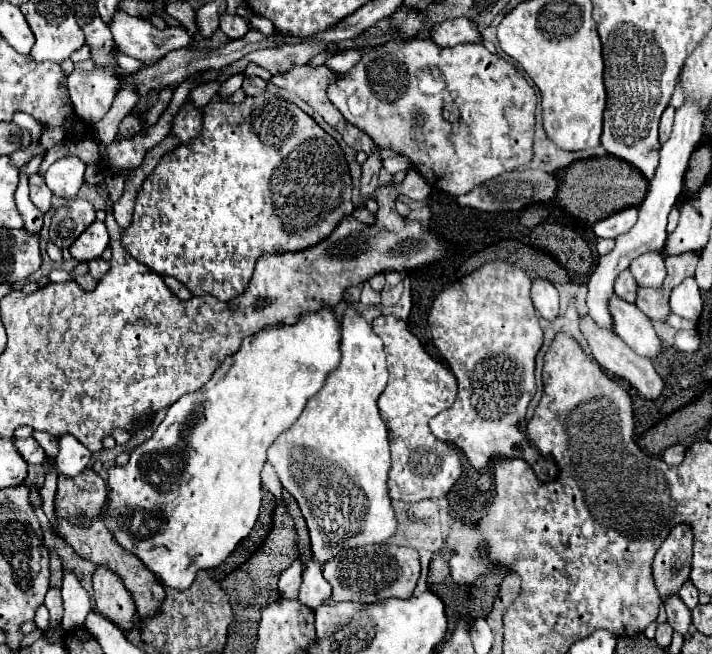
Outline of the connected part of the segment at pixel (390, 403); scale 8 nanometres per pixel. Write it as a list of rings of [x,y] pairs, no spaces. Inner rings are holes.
[[[377,316],[373,332],[383,340],[389,366],[389,382],[379,396],[379,412],[389,430],[391,472],[389,496],[403,502],[445,496],[461,476],[457,452],[429,430],[431,416],[447,410],[457,396],[457,378],[449,366],[425,352],[421,342],[409,332],[407,324],[395,316]]]

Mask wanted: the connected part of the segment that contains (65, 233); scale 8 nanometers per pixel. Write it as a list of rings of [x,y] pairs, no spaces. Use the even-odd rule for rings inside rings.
[[[69,200],[53,214],[53,222],[49,228],[51,242],[59,248],[69,248],[93,220],[95,208],[87,200]]]

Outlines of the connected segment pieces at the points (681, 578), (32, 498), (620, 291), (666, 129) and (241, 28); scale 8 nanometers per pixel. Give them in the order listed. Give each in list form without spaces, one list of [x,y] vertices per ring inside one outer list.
[[[677,524],[663,540],[653,560],[653,578],[661,598],[671,592],[679,592],[689,578],[693,558],[693,528]]]
[[[31,484],[27,486],[29,488],[29,504],[33,510],[41,510],[43,506],[43,498],[41,498],[41,488],[37,484]]]
[[[625,270],[617,282],[615,282],[615,294],[621,298],[621,300],[627,300],[627,302],[635,302],[637,300],[637,282],[635,278],[631,276],[629,270]]]
[[[667,106],[665,112],[663,112],[663,116],[661,116],[661,122],[659,122],[659,142],[661,142],[661,144],[663,144],[663,142],[669,138],[669,134],[671,134],[673,114],[675,114],[673,106]]]
[[[223,14],[219,28],[231,40],[239,40],[239,38],[243,38],[249,32],[247,22],[241,16],[237,16],[237,14]]]

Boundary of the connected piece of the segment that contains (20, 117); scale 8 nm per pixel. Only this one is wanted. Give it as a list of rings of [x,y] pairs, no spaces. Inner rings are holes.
[[[19,112],[19,114],[15,114],[13,122],[15,122],[17,126],[25,128],[25,130],[31,134],[31,138],[33,138],[33,140],[39,140],[39,138],[41,138],[41,132],[39,132],[39,122],[35,122],[35,120],[33,120],[29,114]]]

